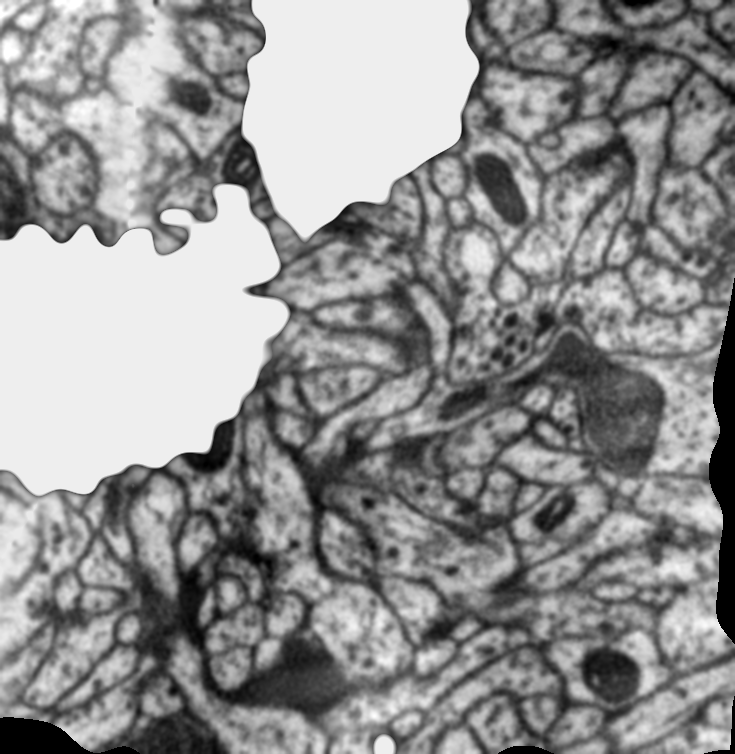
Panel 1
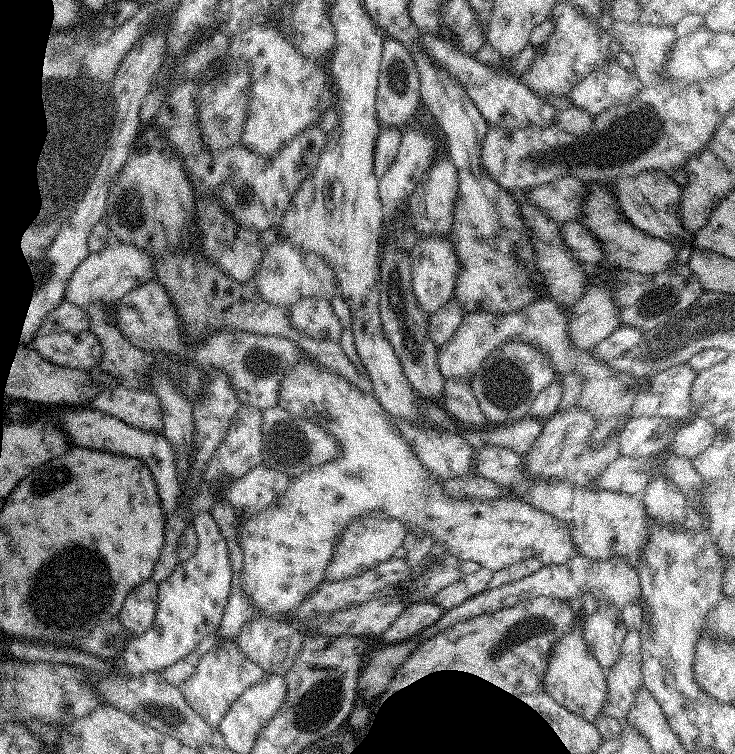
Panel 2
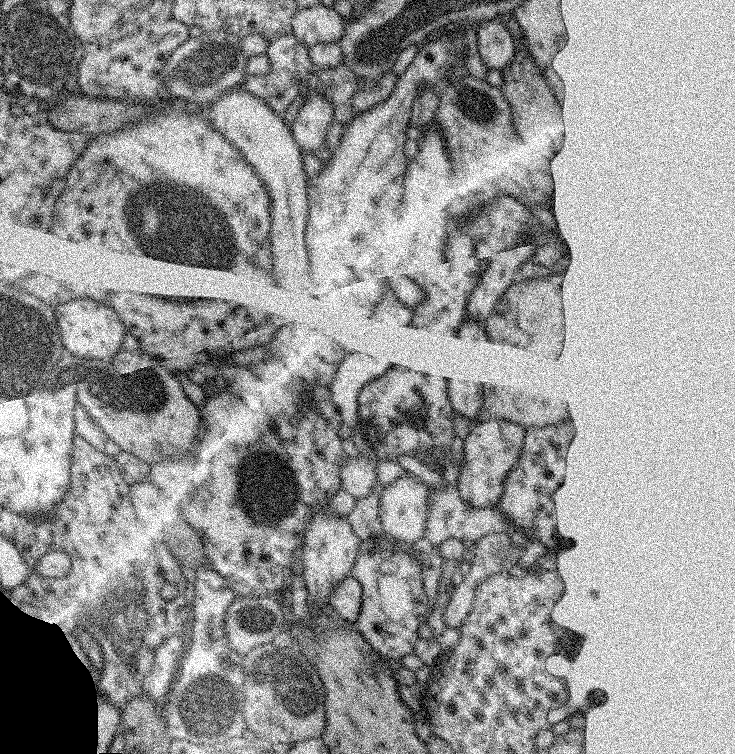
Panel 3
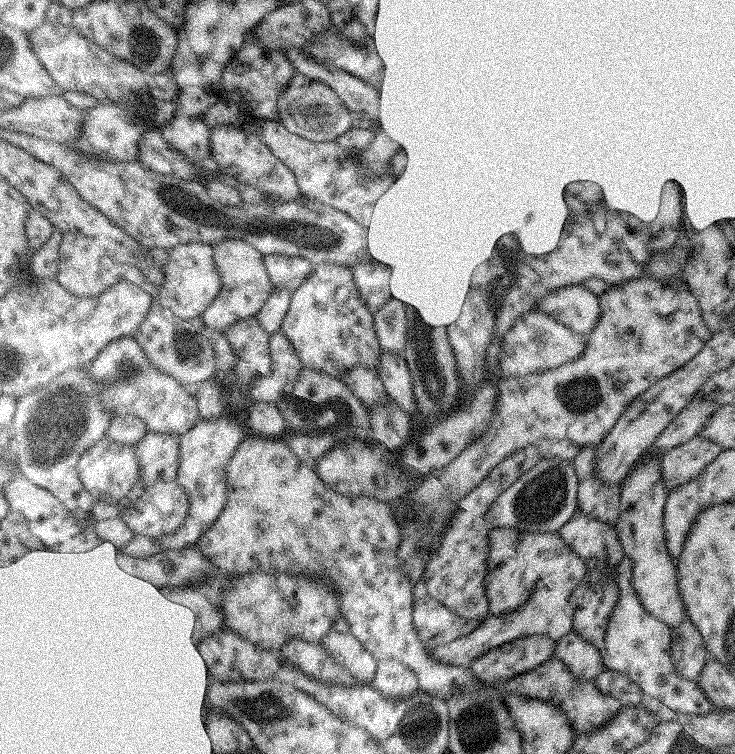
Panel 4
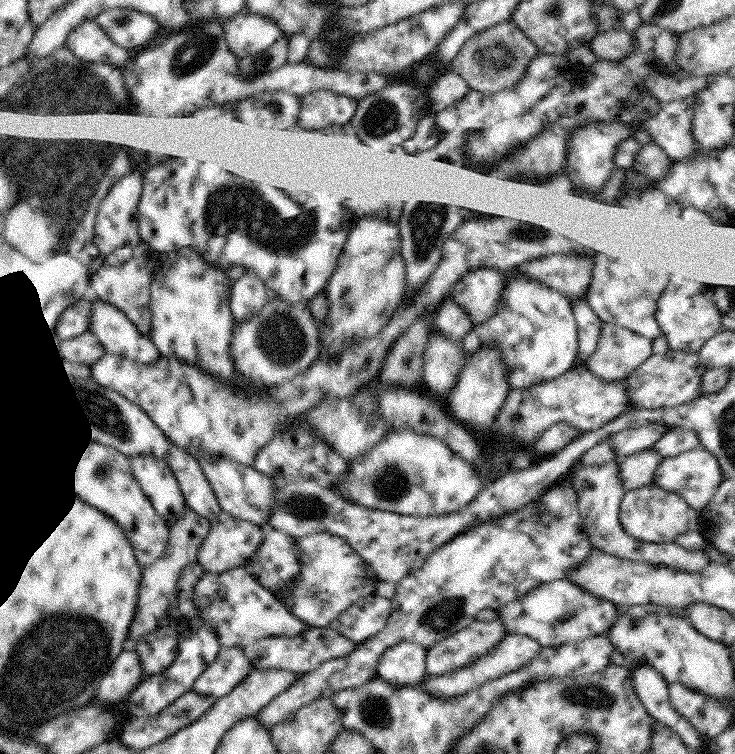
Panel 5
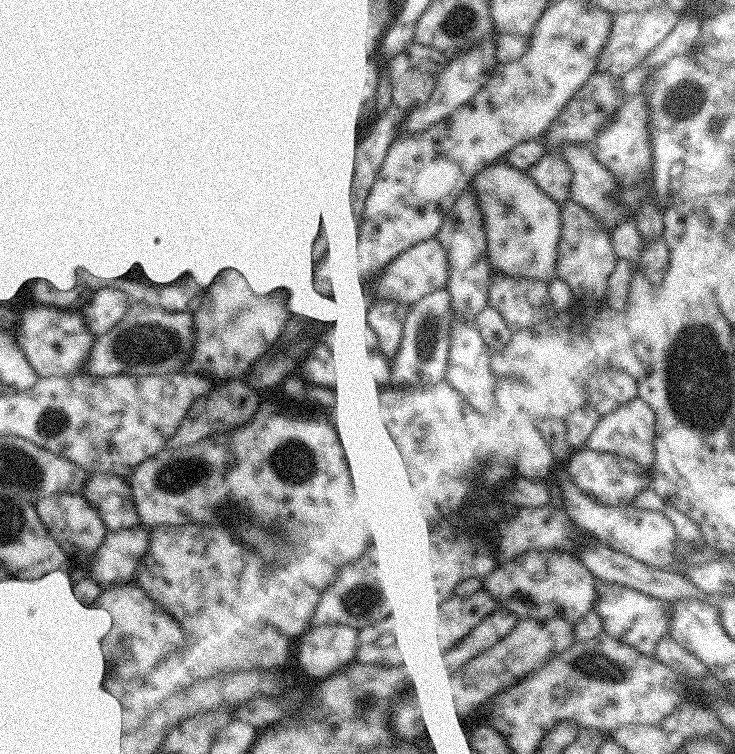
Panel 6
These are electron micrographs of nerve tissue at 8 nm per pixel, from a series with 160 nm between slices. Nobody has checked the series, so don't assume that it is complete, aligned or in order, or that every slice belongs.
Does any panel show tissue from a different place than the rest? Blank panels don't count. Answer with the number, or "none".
3

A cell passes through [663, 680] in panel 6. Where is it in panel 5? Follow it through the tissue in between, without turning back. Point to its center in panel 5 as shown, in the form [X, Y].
[520, 734]

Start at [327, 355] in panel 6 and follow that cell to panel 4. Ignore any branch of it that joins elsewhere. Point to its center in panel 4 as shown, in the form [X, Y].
[393, 373]

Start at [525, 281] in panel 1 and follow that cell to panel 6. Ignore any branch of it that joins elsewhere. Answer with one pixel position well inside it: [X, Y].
[523, 224]

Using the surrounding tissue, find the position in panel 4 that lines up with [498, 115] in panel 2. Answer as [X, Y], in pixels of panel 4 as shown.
[310, 191]

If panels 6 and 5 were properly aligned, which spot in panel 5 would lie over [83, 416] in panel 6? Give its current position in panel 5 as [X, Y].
[198, 400]

